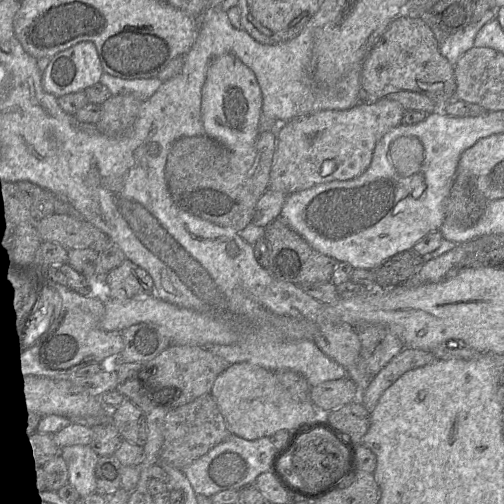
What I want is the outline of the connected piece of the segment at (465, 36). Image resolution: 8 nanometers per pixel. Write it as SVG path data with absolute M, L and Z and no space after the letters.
M495 9L487 10L478 22L467 26L462 31L448 35L446 39L439 44L440 53L451 65L454 66L461 55L474 47L474 40L478 31L492 20L494 14Z

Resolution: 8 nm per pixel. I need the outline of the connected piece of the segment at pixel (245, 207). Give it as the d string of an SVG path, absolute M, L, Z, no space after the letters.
M264 129L247 153L237 153L207 135L181 137L168 152L165 177L175 204L182 210L236 232L251 224L258 199L267 191L275 150L274 129Z

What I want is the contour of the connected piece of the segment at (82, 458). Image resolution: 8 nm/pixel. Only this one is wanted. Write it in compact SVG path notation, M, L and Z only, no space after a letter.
M88 445L65 446L59 449L68 470L68 486L74 492L74 501L96 493L95 469L97 455Z

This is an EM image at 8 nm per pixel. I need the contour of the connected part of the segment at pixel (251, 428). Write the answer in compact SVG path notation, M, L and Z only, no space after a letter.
M242 362L231 364L214 381L210 396L215 400L220 413L222 414L227 429L230 434L234 434L245 440L256 440L261 437L270 437L280 430L290 432L314 426L333 426L326 415L311 401L300 402L295 400L292 395L279 383L275 377L275 372L271 372L258 365Z

